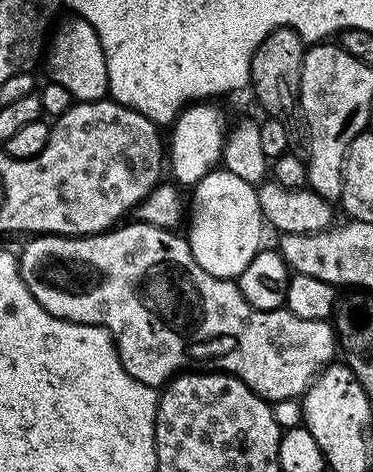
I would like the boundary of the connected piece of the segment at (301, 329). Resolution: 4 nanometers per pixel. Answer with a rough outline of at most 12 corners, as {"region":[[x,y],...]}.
{"region":[[42,234],[20,275],[163,387],[191,362],[269,402],[333,365],[331,321],[255,310],[187,237]]}

